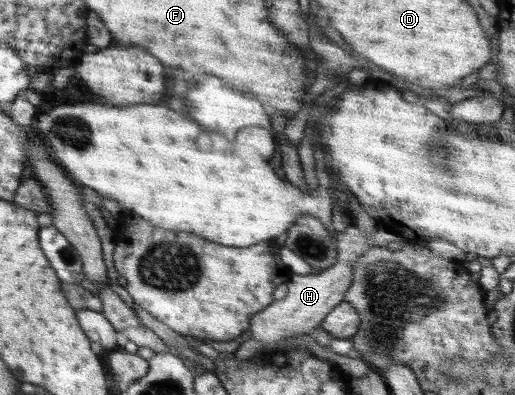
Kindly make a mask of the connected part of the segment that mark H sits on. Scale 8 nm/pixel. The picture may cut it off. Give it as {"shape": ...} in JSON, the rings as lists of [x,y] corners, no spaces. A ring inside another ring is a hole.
{"shape":[[[355,222],[343,231],[337,232],[338,255],[336,263],[315,275],[292,275],[289,277],[288,293],[279,300],[274,300],[269,306],[265,307],[260,313],[254,314],[250,320],[248,338],[253,338],[264,345],[263,354],[269,355],[279,351],[278,343],[285,338],[292,336],[305,335],[313,332],[320,326],[320,322],[325,315],[335,306],[343,301],[343,293],[349,288],[352,281],[354,260],[361,256],[371,247],[385,246],[388,242],[397,242],[407,245],[407,239],[400,233],[392,232],[379,225],[377,231],[371,235],[357,229]]]}

